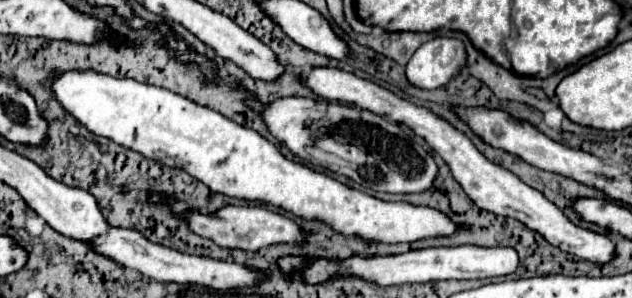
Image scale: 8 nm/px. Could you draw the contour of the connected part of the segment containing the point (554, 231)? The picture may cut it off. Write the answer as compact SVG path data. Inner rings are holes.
M311 67L309 73L299 75L299 83L309 87L315 95L319 95L323 99L353 103L353 105L357 105L361 109L383 115L385 119L389 119L393 123L405 123L407 127L411 127L417 135L421 135L443 157L443 161L451 167L451 173L457 179L457 183L463 187L467 197L479 209L495 213L495 215L505 215L505 217L519 219L529 229L541 233L551 245L555 245L561 251L567 251L567 253L571 253L571 255L575 255L579 259L587 259L591 263L609 263L611 259L615 259L615 239L611 239L609 235L599 235L595 231L587 231L587 229L583 229L579 225L573 225L539 191L535 191L533 187L519 181L513 173L509 173L501 165L487 161L475 149L475 145L469 141L469 137L465 137L461 131L453 129L445 119L439 119L431 111L427 111L423 107L417 107L417 105L413 105L413 103L409 103L405 99L399 99L391 91L387 91L387 89L383 89L383 87L379 87L379 85L367 81L367 79L361 79L361 77L357 77L357 75L349 73L349 71L341 71L337 67Z

